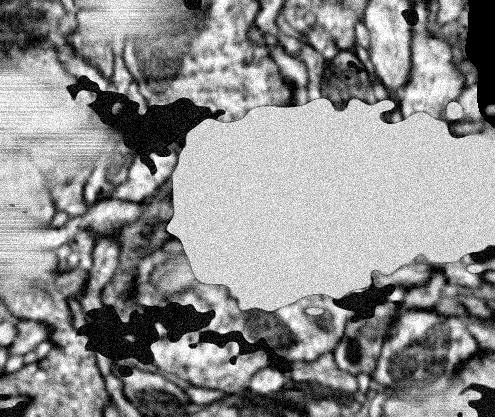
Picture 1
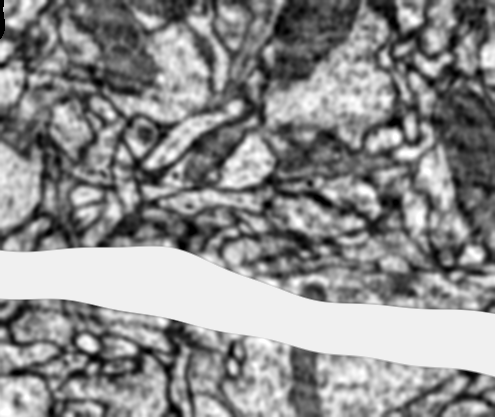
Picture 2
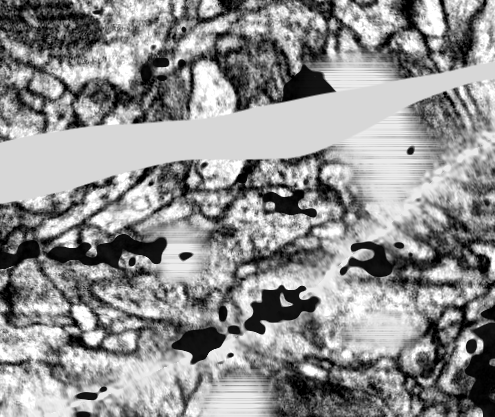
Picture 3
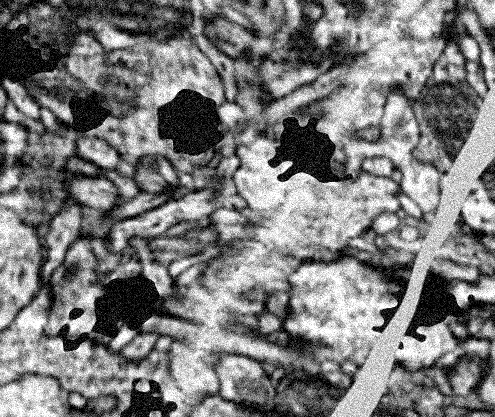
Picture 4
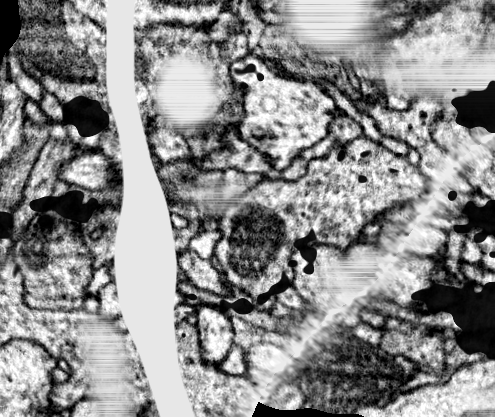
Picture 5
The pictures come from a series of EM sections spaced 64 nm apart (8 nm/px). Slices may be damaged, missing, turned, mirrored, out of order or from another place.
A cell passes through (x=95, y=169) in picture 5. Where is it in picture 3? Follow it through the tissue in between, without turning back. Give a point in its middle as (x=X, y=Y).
(x=25, y=129)

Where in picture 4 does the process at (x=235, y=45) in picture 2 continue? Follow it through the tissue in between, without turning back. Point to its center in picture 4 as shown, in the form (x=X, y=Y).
(x=226, y=35)

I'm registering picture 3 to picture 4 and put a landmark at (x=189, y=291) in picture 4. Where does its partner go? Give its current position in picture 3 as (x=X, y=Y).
(x=162, y=290)

